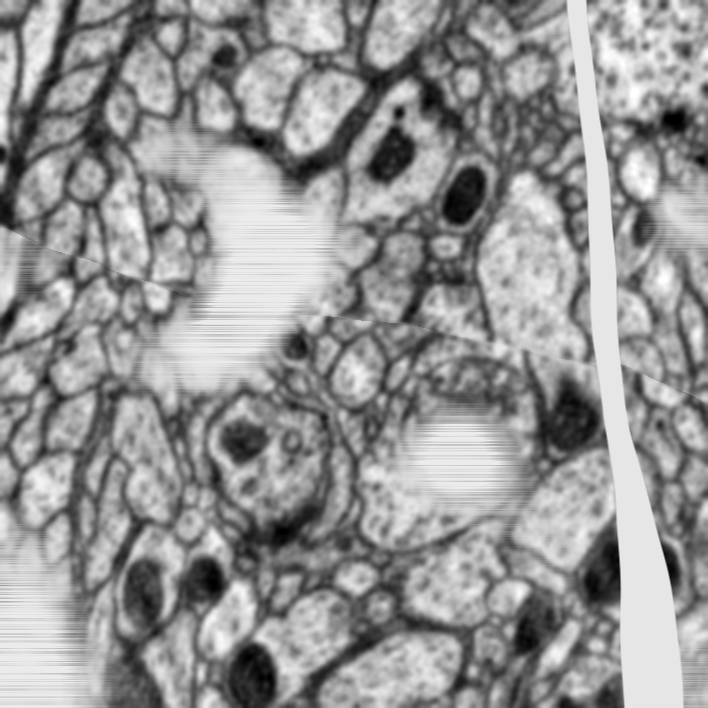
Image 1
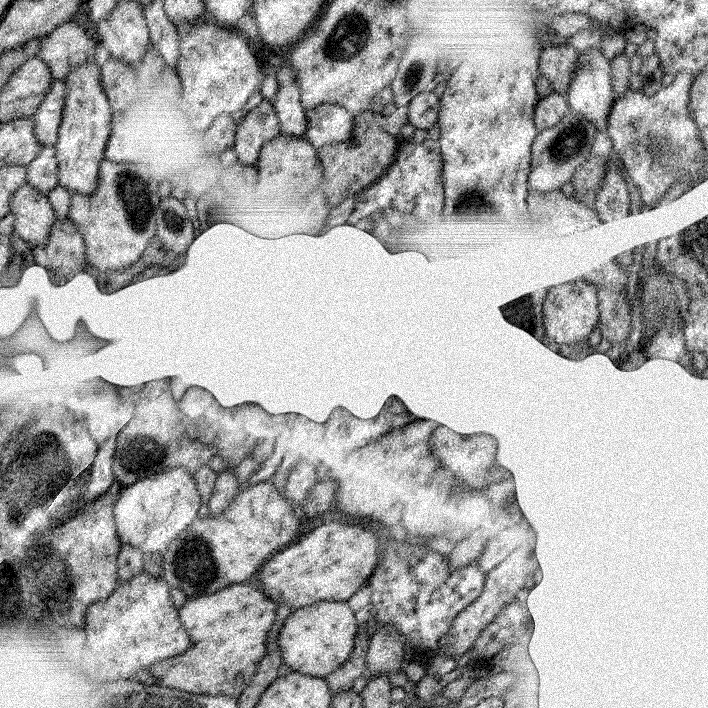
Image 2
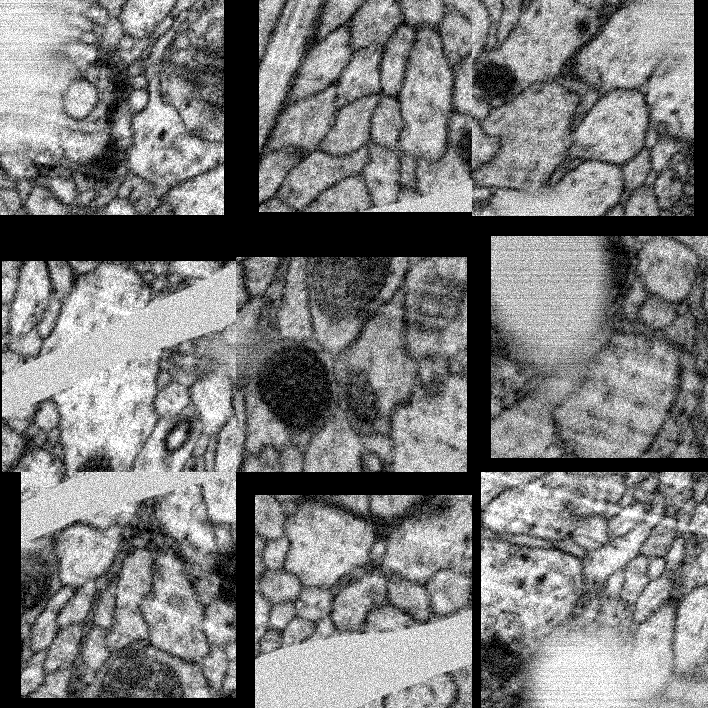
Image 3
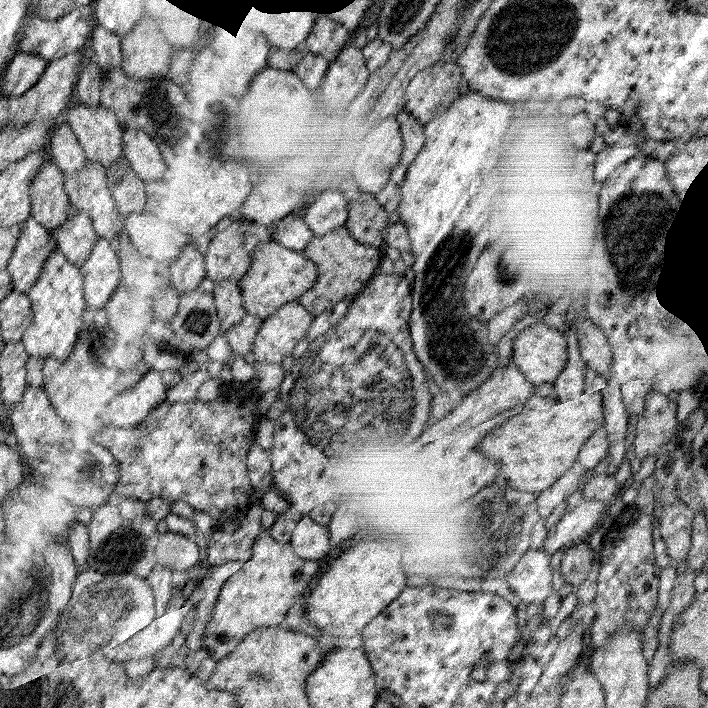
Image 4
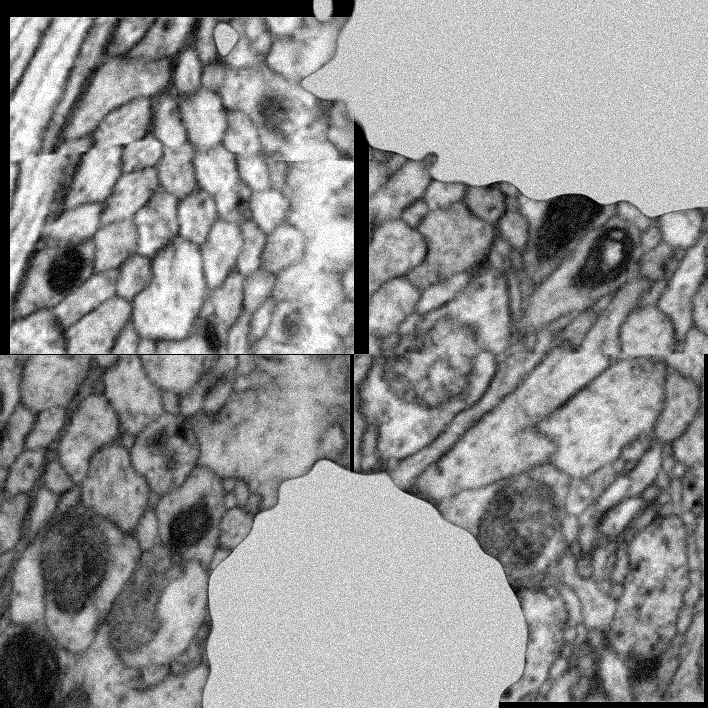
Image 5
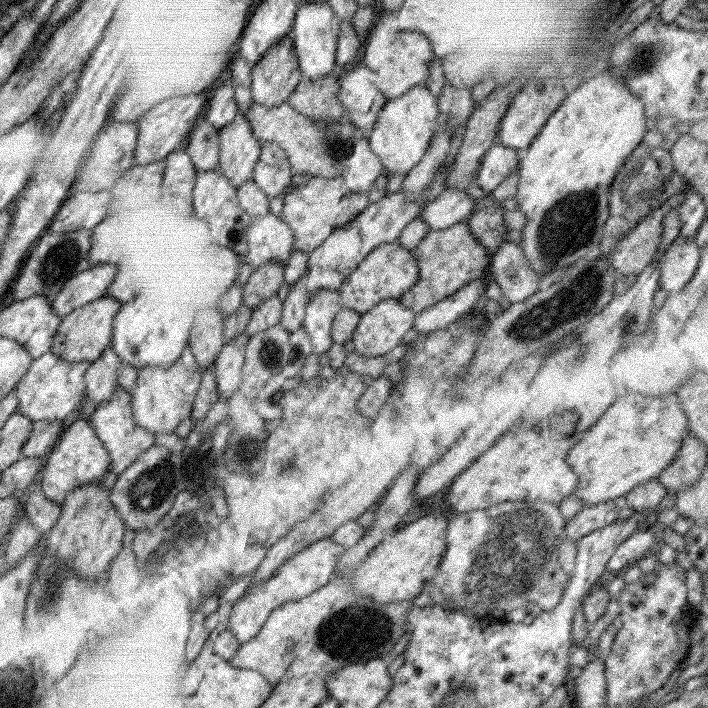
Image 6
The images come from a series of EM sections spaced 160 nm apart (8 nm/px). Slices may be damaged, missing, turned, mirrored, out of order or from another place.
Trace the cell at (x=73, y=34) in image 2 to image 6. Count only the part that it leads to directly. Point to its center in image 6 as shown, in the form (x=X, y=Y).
(x=176, y=191)

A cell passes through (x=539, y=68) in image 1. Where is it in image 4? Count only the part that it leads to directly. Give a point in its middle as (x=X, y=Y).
(x=429, y=96)

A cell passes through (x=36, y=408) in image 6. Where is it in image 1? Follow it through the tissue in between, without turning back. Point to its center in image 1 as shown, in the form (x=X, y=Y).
(x=46, y=488)

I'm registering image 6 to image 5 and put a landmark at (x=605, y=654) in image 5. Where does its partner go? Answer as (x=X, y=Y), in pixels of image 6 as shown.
(x=592, y=689)

